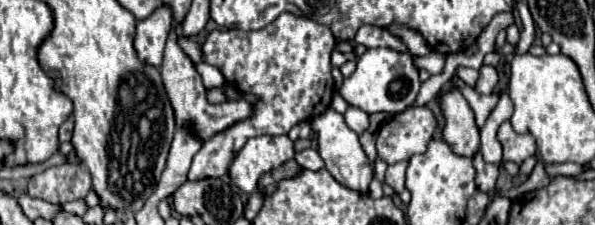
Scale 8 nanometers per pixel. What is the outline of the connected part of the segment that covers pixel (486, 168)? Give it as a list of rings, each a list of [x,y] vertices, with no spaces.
[[[480,151],[474,155],[474,167],[476,167],[476,185],[480,191],[488,193],[496,187],[496,179],[498,179],[498,165],[494,163],[486,163],[480,155]]]

